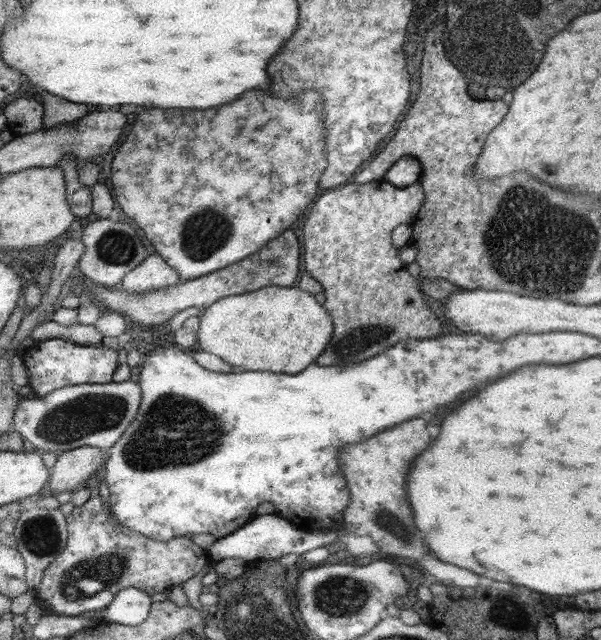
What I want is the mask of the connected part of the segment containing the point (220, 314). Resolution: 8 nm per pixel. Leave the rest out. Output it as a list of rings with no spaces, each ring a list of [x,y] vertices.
[[[268,285],[264,288],[221,298],[203,309],[198,326],[197,349],[218,355],[237,372],[270,371],[276,374],[298,374],[317,360],[333,340],[333,317],[309,291],[298,287]]]

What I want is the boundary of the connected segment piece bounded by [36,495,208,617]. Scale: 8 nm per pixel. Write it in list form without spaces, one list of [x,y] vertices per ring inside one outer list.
[[[99,495],[90,497],[90,500],[82,506],[74,507],[72,513],[66,517],[69,533],[67,545],[54,563],[46,567],[44,578],[39,589],[36,590],[39,604],[49,614],[69,617],[98,615],[123,589],[136,588],[152,597],[154,594],[169,591],[178,583],[194,578],[208,562],[206,552],[185,536],[167,542],[157,542],[156,539],[147,538],[137,531],[122,526],[120,532],[115,532],[109,524],[109,520],[114,518],[112,510],[104,507],[104,502]]]

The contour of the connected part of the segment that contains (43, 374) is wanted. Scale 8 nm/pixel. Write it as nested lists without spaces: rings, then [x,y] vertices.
[[[56,337],[36,341],[33,349],[22,353],[24,365],[28,369],[28,385],[38,397],[48,396],[50,392],[68,385],[112,382],[123,355],[120,350],[104,347],[102,344],[80,346],[78,343]]]

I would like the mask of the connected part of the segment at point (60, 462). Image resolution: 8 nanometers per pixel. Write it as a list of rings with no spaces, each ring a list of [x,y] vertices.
[[[80,447],[59,454],[44,494],[57,495],[62,491],[78,490],[100,464],[102,448]]]

